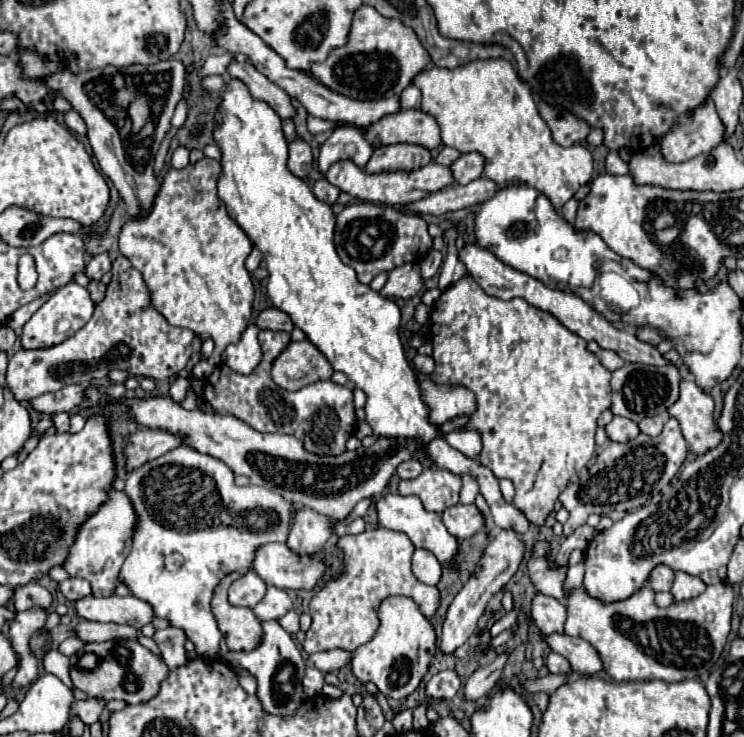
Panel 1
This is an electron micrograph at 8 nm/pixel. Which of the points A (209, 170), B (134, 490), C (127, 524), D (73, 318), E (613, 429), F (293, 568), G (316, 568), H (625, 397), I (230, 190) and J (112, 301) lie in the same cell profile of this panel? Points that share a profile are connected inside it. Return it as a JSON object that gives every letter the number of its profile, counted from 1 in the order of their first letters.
{"A":1,"B":2,"C":3,"D":4,"E":5,"F":6,"G":6,"H":7,"I":8,"J":9}

